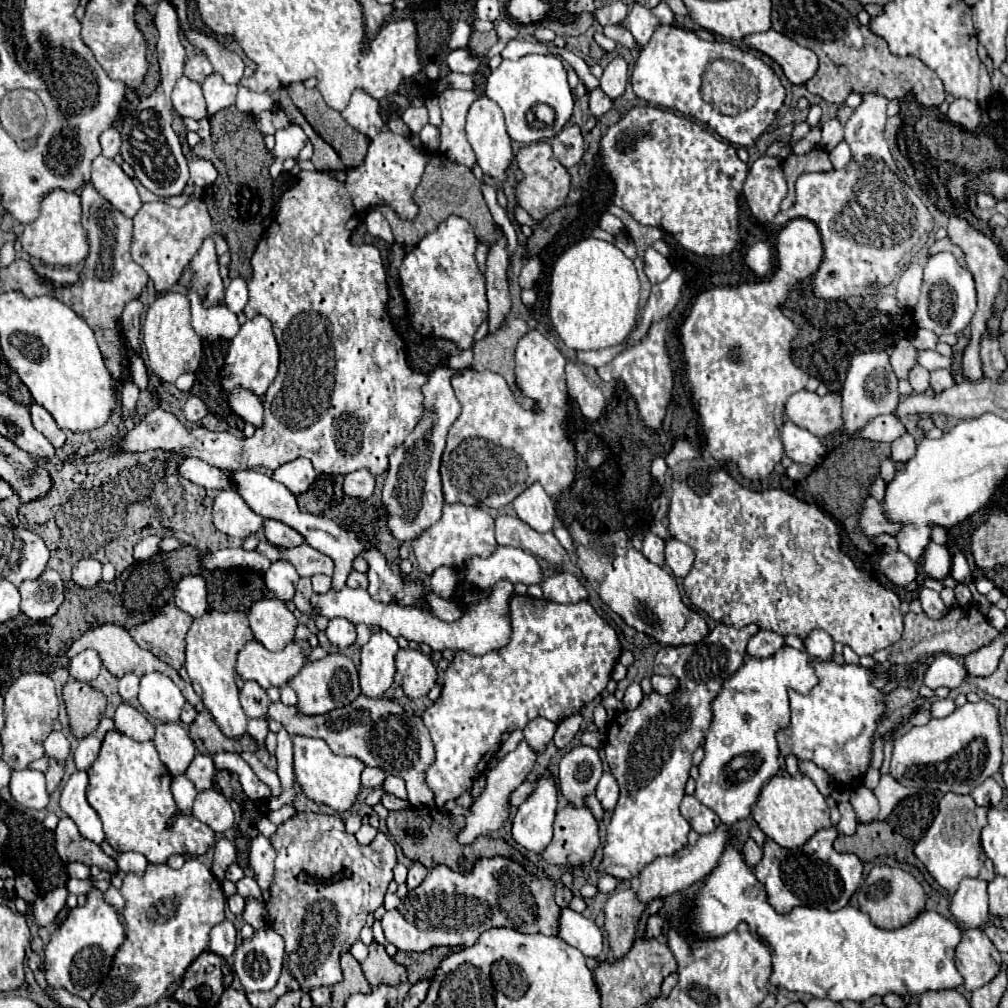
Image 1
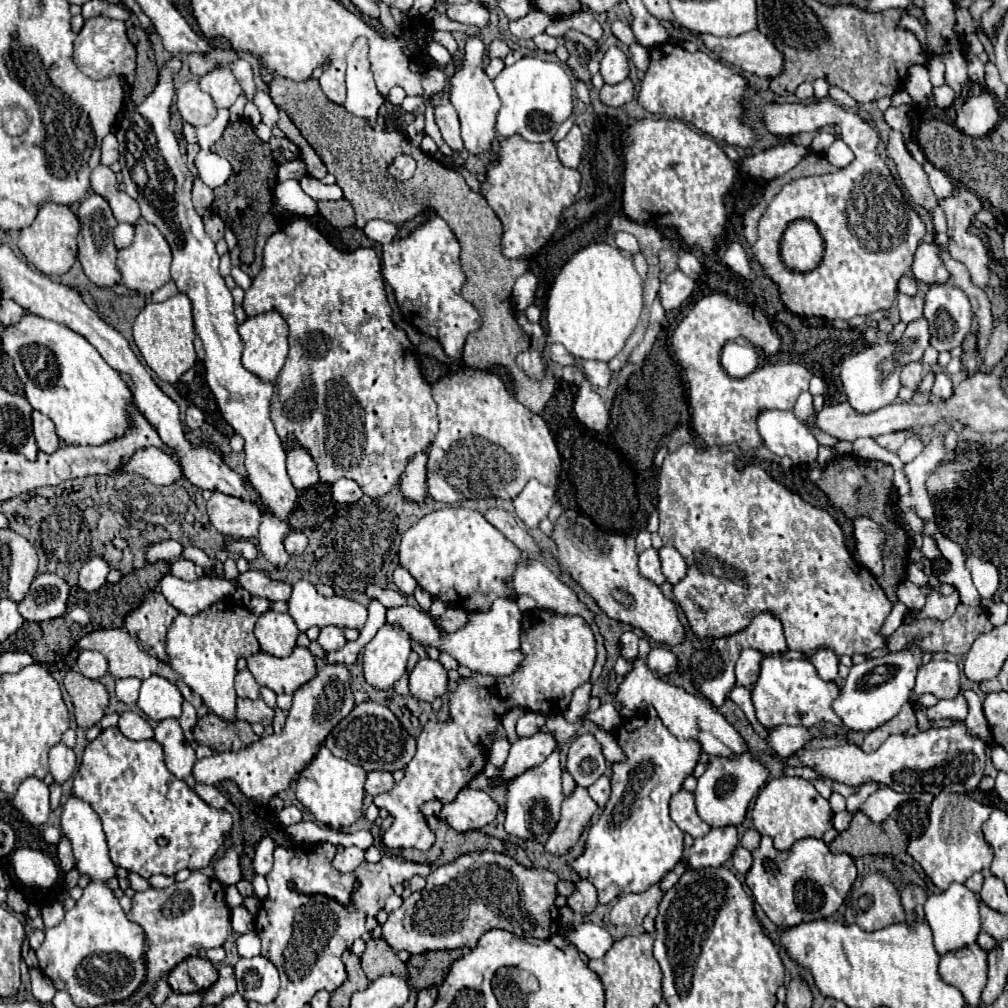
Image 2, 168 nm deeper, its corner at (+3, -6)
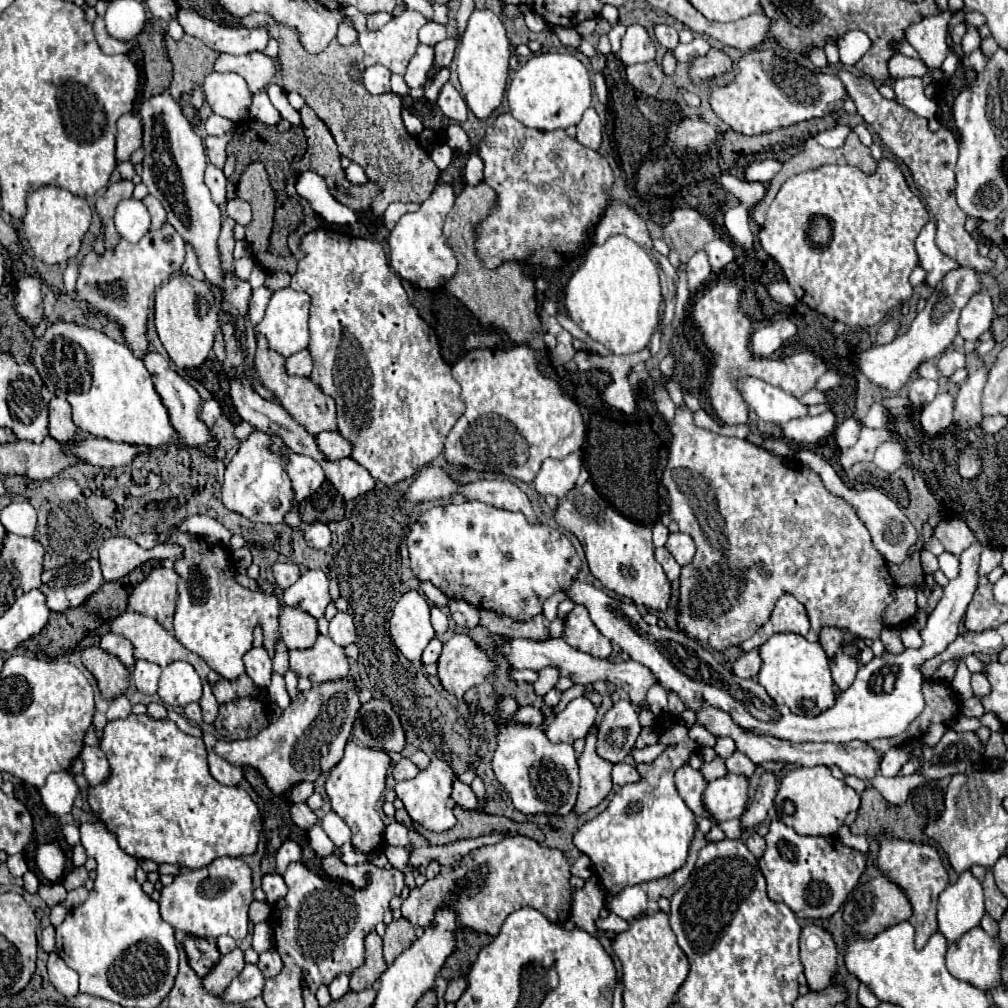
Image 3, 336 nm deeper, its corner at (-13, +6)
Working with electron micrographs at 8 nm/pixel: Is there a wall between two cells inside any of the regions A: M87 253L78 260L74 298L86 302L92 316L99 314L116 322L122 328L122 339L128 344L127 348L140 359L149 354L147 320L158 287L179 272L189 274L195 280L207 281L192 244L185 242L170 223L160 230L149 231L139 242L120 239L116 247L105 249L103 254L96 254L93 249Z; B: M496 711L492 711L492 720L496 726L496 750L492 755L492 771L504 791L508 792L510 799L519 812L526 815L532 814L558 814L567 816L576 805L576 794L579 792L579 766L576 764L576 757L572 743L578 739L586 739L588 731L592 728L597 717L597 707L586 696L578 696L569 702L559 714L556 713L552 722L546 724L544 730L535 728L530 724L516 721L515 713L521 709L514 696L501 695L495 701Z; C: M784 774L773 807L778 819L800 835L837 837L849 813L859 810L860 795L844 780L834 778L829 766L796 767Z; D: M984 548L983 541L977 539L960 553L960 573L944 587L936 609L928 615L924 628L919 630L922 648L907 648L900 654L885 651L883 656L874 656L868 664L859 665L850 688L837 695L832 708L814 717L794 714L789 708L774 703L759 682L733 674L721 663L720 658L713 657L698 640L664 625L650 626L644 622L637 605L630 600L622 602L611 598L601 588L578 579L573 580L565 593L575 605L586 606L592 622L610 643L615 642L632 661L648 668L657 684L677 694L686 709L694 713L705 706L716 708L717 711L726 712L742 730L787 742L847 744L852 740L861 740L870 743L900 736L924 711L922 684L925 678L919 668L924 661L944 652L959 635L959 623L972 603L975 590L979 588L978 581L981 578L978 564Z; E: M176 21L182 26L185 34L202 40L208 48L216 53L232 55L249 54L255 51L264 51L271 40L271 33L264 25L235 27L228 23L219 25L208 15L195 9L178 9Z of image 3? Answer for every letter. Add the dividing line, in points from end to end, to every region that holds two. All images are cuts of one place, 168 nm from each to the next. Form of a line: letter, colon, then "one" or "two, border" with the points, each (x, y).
A: two, border (185, 242), (184, 259), (180, 266), (180, 271)
B: two, border (544, 730), (545, 735), (551, 741), (570, 744)
C: one
D: one
E: one

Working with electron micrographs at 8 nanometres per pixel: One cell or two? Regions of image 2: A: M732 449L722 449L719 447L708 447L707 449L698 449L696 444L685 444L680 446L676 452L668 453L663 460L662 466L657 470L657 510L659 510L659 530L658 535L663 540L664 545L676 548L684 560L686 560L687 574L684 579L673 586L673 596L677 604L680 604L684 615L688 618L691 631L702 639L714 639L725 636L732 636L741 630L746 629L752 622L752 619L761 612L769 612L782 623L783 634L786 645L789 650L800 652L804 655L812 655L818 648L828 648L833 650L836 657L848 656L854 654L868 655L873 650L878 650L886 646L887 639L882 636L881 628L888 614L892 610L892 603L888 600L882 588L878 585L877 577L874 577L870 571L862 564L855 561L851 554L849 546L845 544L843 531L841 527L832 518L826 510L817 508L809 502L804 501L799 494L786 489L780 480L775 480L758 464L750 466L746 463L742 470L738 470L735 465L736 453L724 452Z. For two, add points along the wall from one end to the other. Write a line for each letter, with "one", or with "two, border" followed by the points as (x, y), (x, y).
A: one

